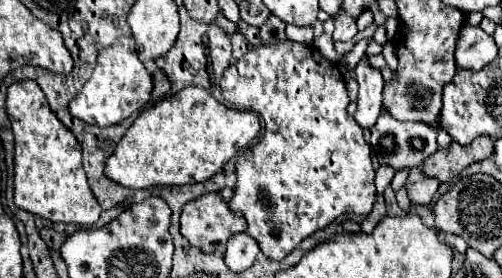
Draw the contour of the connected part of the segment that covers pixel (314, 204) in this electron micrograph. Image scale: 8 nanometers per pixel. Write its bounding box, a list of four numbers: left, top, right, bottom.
[221,40,377,260]

